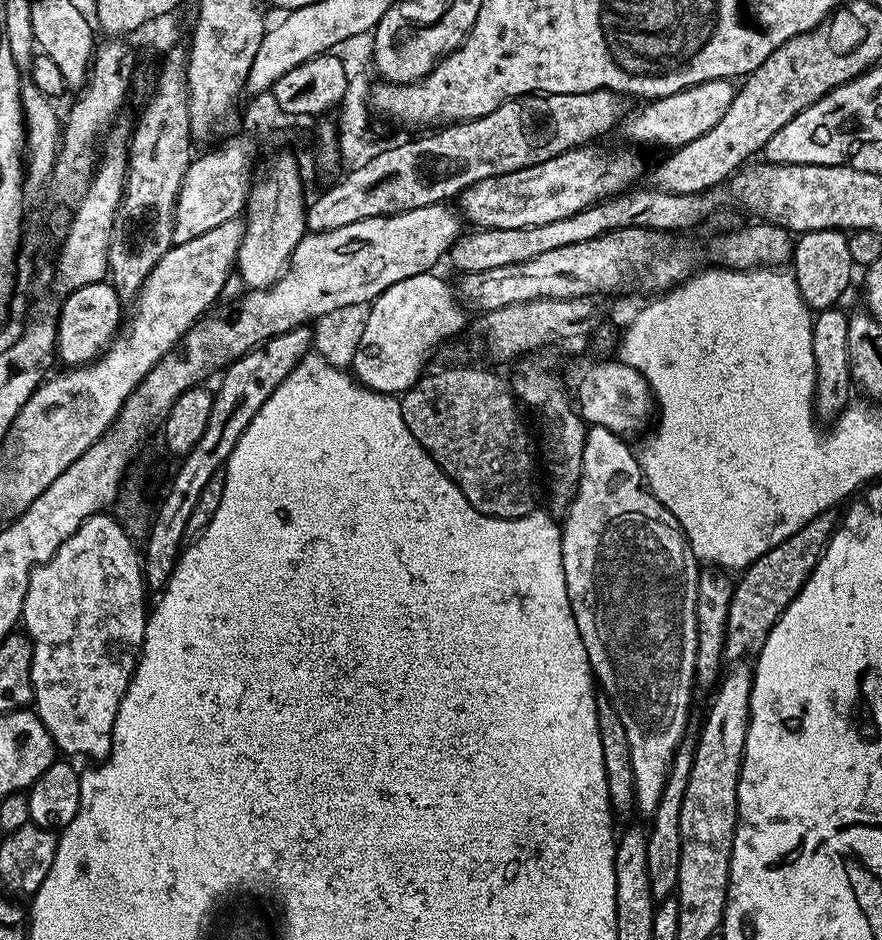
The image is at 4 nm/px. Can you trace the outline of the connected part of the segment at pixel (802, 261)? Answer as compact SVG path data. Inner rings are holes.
M838 229L810 230L795 237L790 270L796 276L798 290L802 298L813 310L823 310L841 302L840 295L848 288L852 280L854 265L850 258L848 236Z

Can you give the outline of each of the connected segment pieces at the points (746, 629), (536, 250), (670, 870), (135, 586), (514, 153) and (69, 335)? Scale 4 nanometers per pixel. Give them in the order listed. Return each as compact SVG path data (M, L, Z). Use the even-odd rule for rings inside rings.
M826 511L815 516L813 520L806 522L806 526L802 526L802 530L790 534L786 542L774 546L739 573L740 581L737 579L732 589L724 635L724 655L729 661L739 661L752 647L753 651L763 642L786 606L790 606L792 599L800 593L834 531L832 515L831 511Z
M560 219L558 222L539 224L533 228L481 228L471 230L472 232L465 231L453 241L450 257L452 256L452 264L460 274L521 264L546 254L547 250L582 241L582 236L570 236L568 230L570 230L568 219Z
M681 746L676 749L676 757L672 760L672 768L668 772L668 781L662 790L662 798L658 798L658 806L651 812L652 829L647 829L648 845L646 846L646 871L650 874L650 894L659 902L669 899L678 886L678 862L682 862L682 830L680 815L682 814L682 798L686 798L686 786L692 769L693 749Z
M97 514L82 522L45 564L32 569L22 617L23 631L32 641L32 704L42 726L46 726L65 757L89 756L95 762L103 762L112 753L112 727L118 706L136 673L140 649L144 647L144 628L148 625L144 592L141 553L112 514Z
M603 88L586 94L533 94L516 96L507 100L498 110L482 118L463 122L452 122L437 127L429 136L408 140L405 144L388 146L382 154L371 159L366 166L349 171L337 184L332 184L316 201L306 208L306 228L308 232L338 230L338 226L350 226L350 222L362 222L375 216L393 216L406 210L414 210L431 204L444 204L448 199L457 197L471 184L510 174L526 166L546 162L571 148L587 145L595 136L600 136L616 124L619 125L626 115L625 97L619 92Z
M108 282L82 286L71 292L69 296L63 297L60 305L60 315L56 318L56 350L59 363L61 360L64 363L61 365L79 366L95 360L112 343L113 336L121 327L122 312L120 316L120 304L122 304L122 298L117 295L115 288Z

